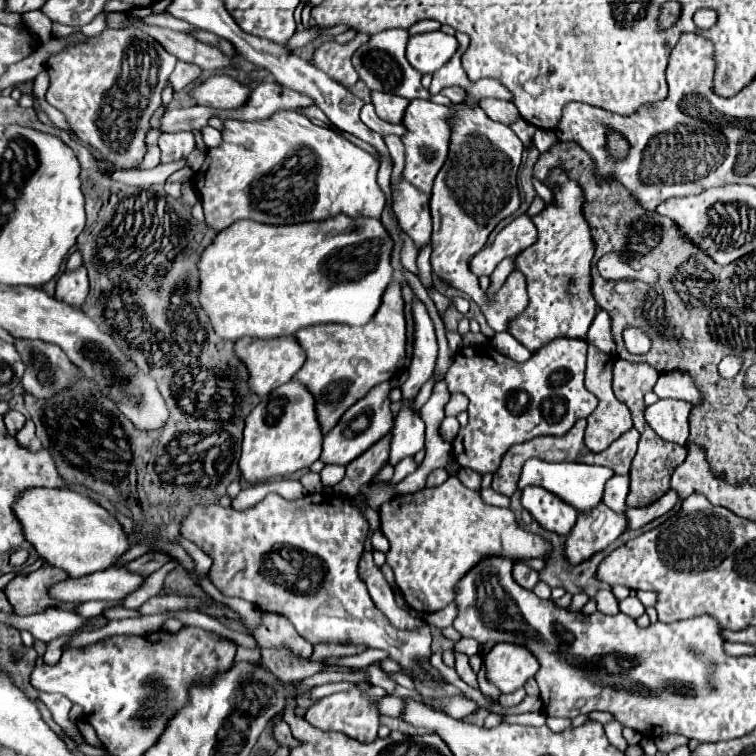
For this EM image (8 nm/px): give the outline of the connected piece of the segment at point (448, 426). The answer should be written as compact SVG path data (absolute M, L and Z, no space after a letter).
M448 416L447 419L443 419L440 430L442 430L442 434L444 434L444 438L450 442L454 436L456 436L456 432L458 432L458 428L460 428L460 424L456 417Z

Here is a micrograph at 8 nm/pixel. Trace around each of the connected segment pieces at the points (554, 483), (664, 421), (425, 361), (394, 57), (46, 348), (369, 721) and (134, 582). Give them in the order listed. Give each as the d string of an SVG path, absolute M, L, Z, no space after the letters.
M528 460L522 468L522 476L518 480L518 488L526 486L540 486L552 494L556 494L560 500L570 504L582 514L588 514L598 506L604 494L604 484L608 478L612 478L614 472L606 466L594 466L594 464L578 464L578 462L544 462L544 460Z
M658 400L656 404L646 406L644 416L660 438L676 444L686 444L688 412L690 402L686 400Z
M416 296L412 302L412 320L414 320L414 350L412 350L412 362L408 366L408 378L402 384L404 398L414 398L422 388L422 384L432 376L438 354L434 322L424 302Z
M390 28L390 30L382 30L374 36L370 36L370 40L366 44L362 44L354 56L352 56L352 64L360 76L360 80L370 88L370 90L380 90L380 92L388 92L388 94L398 94L402 98L430 98L430 92L420 84L422 74L416 72L406 56L406 42L408 42L408 32L402 28Z
M14 338L14 346L26 366L22 376L26 392L36 398L50 398L74 382L76 366L58 346L26 338Z
M356 688L348 690L348 692L336 692L336 694L330 694L322 700L318 700L306 714L304 718L324 730L324 732L344 732L348 734L350 738L356 738L360 742L372 742L378 734L378 728L380 728L380 722L378 722L378 710L374 708L374 700L382 696L382 688L370 688L370 692L360 692Z
M108 568L82 578L66 578L50 586L50 596L60 604L108 600L118 602L126 594L134 592L142 584L142 576L128 572L126 568Z

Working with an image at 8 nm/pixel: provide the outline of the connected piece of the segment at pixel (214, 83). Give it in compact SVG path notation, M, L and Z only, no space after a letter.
M210 74L204 82L190 90L190 98L198 106L208 108L238 108L250 96L248 86L226 74Z

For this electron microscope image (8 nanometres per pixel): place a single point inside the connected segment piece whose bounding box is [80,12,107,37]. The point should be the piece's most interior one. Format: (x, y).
(99, 23)

